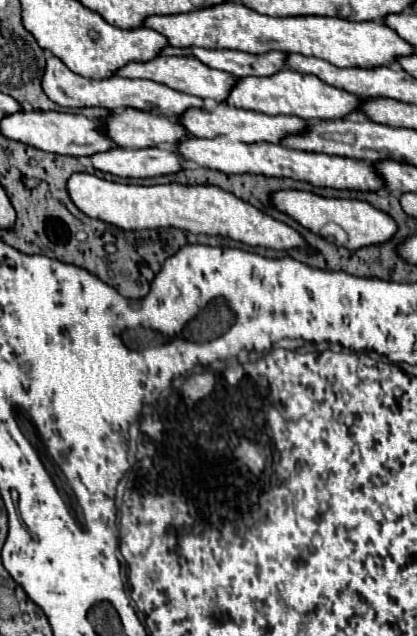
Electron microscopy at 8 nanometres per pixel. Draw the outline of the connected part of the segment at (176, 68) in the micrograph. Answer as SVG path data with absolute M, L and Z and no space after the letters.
M157 56L151 62L131 62L125 68L119 70L119 76L123 78L145 78L145 80L153 80L159 84L165 84L177 92L185 92L191 96L199 96L199 98L213 98L217 102L225 102L227 94L231 94L231 86L235 86L235 76L209 68L205 66L201 60L197 58L185 58L185 56Z

